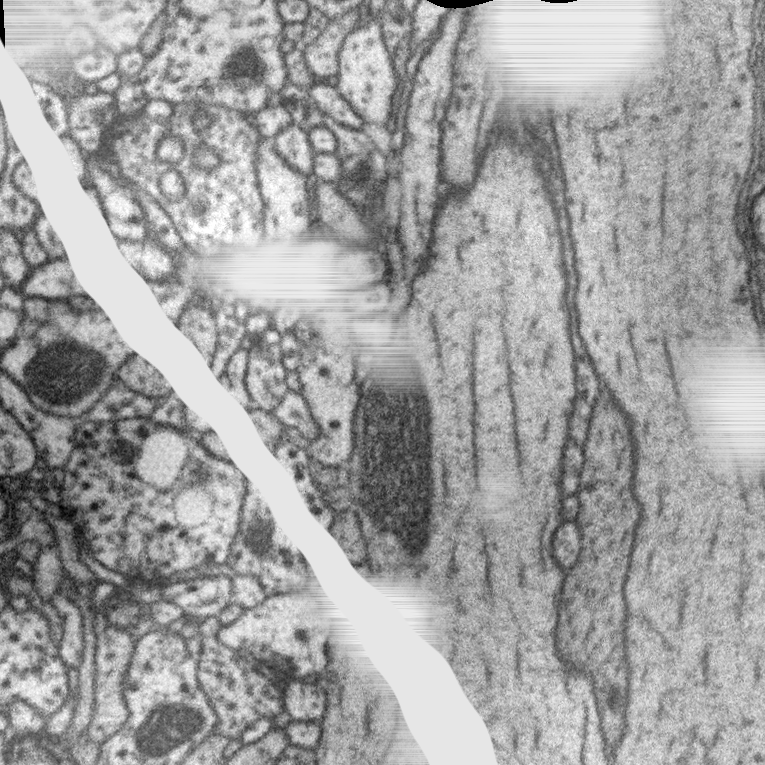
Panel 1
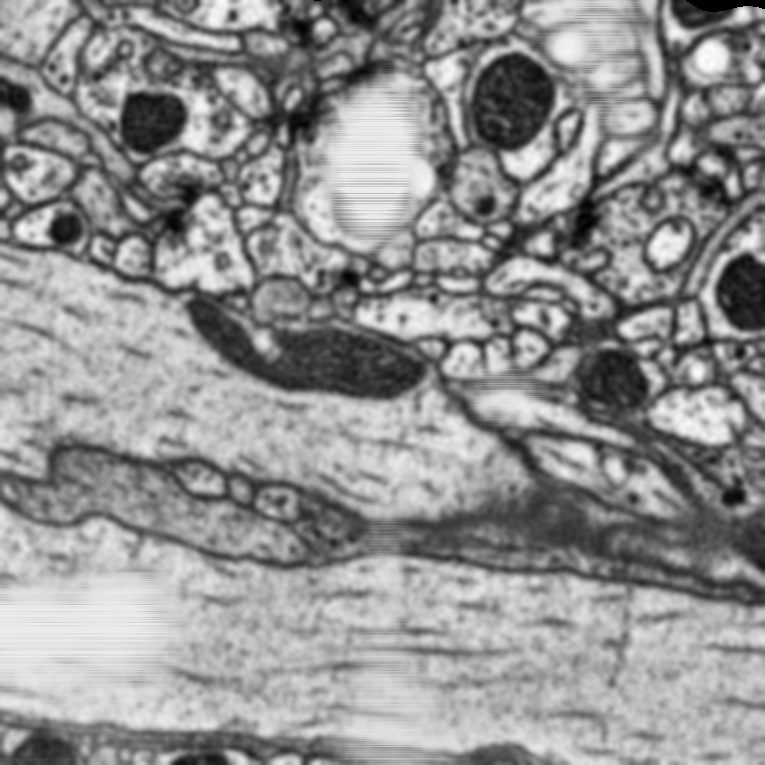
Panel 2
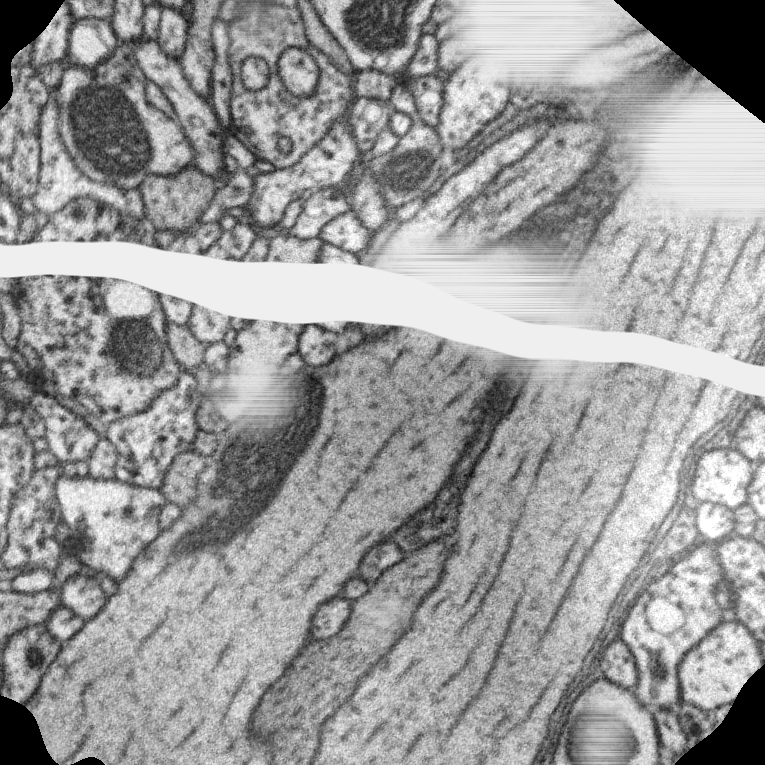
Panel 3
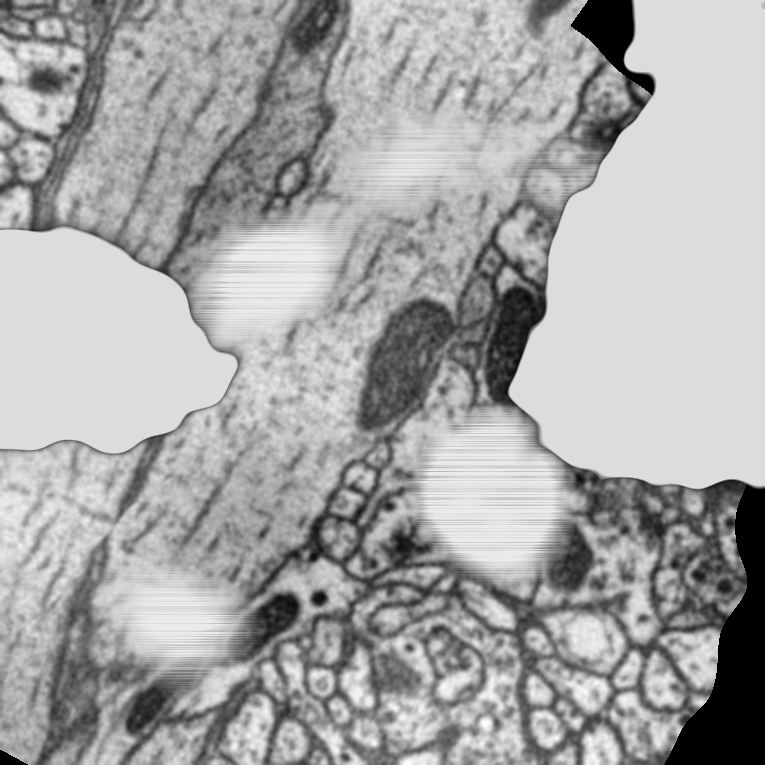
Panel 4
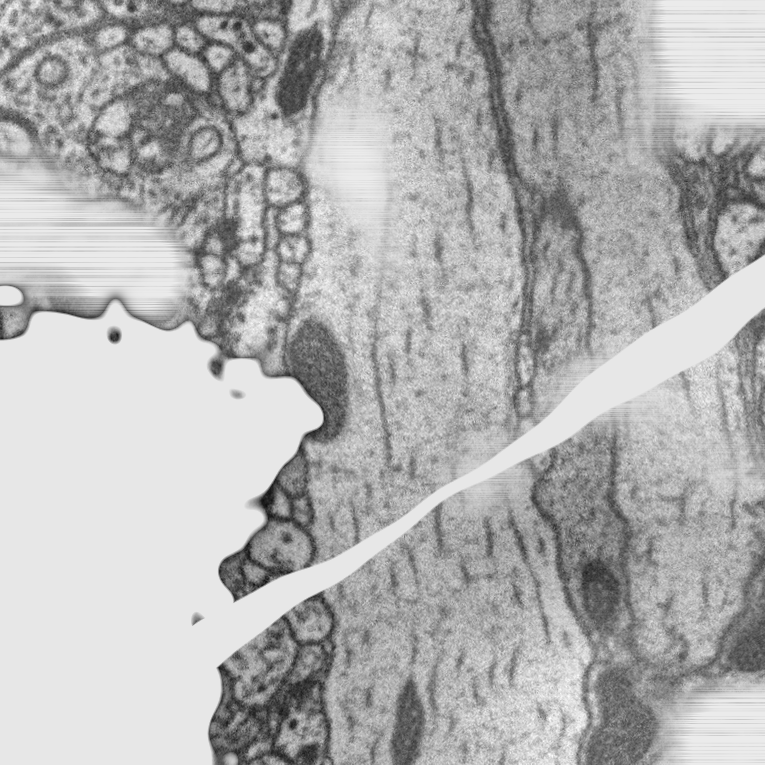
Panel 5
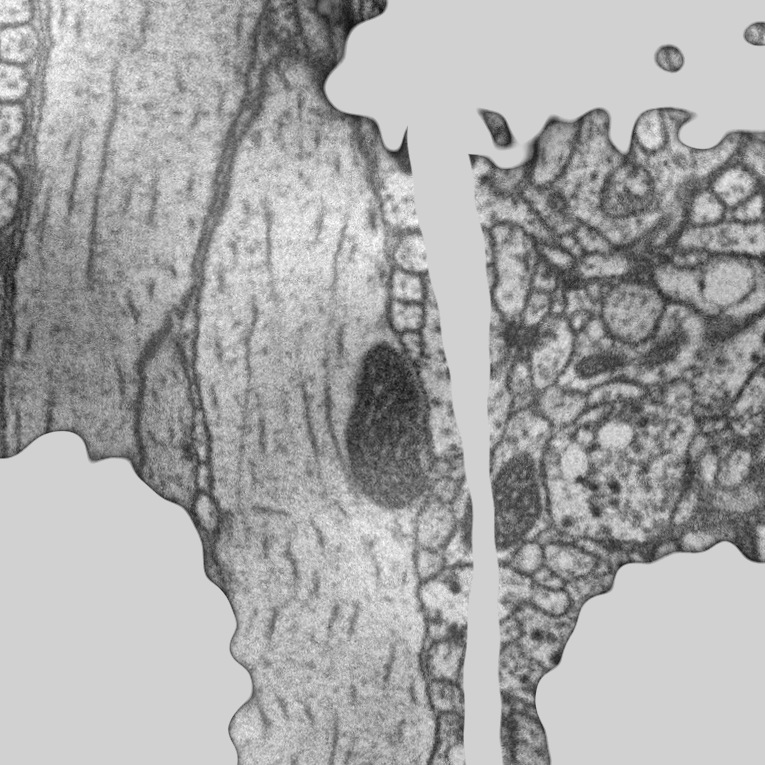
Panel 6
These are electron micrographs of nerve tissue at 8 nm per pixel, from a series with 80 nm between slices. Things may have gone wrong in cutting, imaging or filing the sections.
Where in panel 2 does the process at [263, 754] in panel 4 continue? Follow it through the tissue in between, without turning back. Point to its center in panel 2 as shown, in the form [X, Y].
[713, 415]

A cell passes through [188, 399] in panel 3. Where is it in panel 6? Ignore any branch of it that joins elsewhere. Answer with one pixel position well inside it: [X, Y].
[512, 506]

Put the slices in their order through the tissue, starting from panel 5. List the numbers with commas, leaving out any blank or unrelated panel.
5, 4, 6, 1, 3, 2

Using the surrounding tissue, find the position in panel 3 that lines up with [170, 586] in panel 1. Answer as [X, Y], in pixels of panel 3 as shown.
[50, 405]

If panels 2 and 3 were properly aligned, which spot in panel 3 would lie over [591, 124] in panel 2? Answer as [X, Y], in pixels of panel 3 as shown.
[162, 79]

